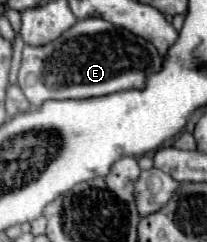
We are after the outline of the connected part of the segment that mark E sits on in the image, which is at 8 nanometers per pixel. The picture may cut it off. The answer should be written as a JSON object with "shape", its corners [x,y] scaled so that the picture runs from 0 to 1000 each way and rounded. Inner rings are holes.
{"shape":[[[493,74],[377,83],[222,190],[116,190],[87,347],[155,438],[222,413],[502,397],[618,364],[696,364],[696,331],[783,281],[773,215],[696,157],[560,116]]]}

